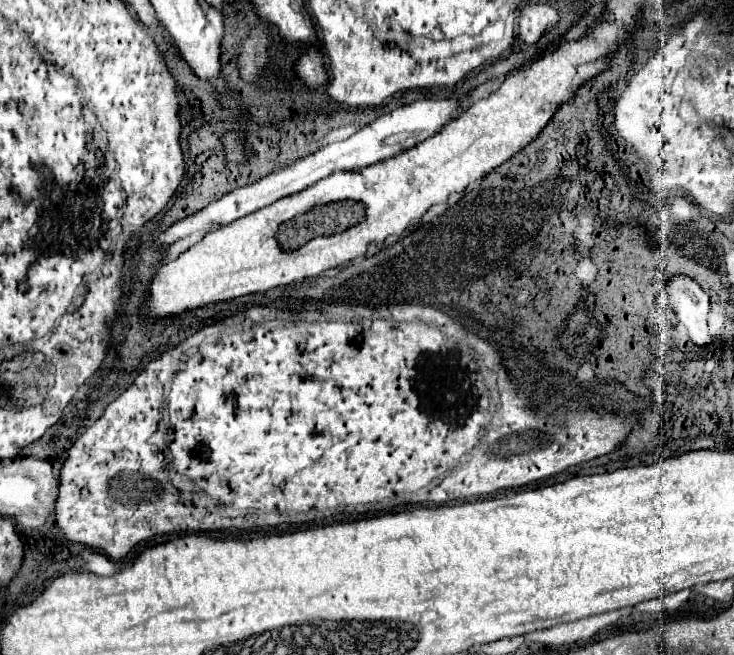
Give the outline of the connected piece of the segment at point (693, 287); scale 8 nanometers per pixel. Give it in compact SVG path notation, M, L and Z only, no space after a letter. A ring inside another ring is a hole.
M685 278L683 292L679 292L679 286L675 288L673 284L673 292L667 298L673 310L677 312L681 324L687 328L691 340L701 348L711 346L713 336L707 328L707 314L711 310L709 296L691 278Z

